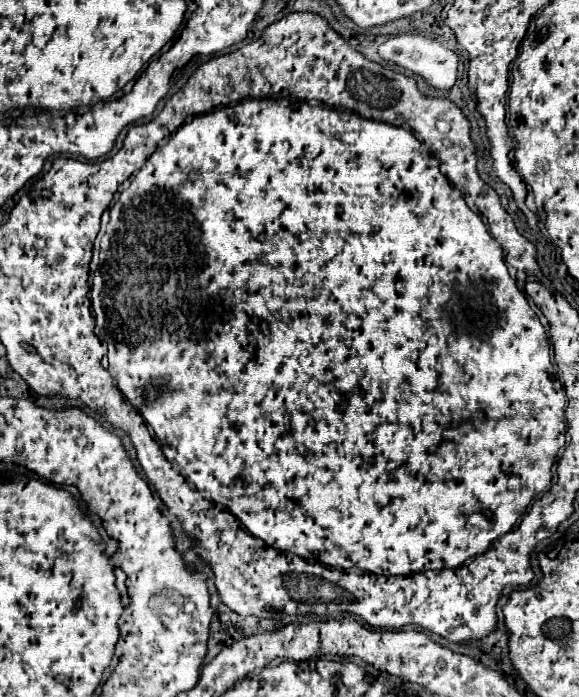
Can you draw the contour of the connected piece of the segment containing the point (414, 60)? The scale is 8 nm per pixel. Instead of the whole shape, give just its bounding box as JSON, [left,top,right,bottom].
[378,34,458,90]

